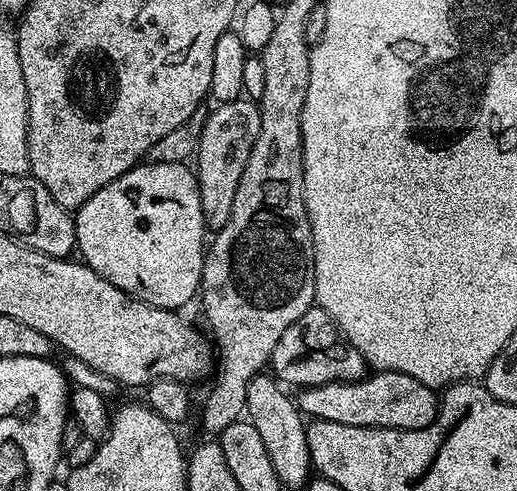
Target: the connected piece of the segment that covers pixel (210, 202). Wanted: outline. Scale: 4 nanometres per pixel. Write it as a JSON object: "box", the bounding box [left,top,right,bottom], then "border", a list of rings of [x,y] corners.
{"box":[195,98,261,230],"border":[[[248,98],[232,100],[226,104],[217,104],[214,109],[214,112],[206,118],[205,124],[200,125],[201,136],[198,138],[195,153],[199,198],[203,206],[205,227],[209,230],[227,226],[227,218],[231,218],[231,206],[235,203],[235,190],[239,190],[239,178],[243,178],[243,166],[247,166],[247,158],[251,158],[251,146],[255,146],[255,138],[259,138],[259,122],[261,121],[260,107],[254,101],[252,104]]]}

